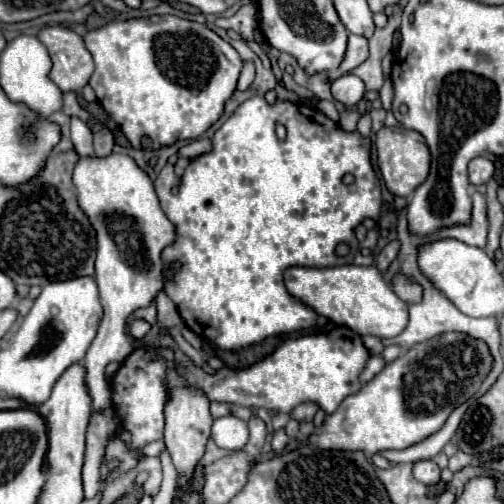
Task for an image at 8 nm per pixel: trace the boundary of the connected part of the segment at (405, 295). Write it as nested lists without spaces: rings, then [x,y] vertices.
[[[396,276],[394,278],[394,292],[398,298],[402,298],[404,302],[418,302],[422,298],[422,288],[408,282],[404,276]]]

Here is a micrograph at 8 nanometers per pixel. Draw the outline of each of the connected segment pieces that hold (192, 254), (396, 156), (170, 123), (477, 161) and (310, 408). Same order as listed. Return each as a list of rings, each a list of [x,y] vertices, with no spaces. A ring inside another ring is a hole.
[[[254,96],[254,98],[248,98],[244,104],[240,104],[238,110],[216,130],[214,138],[212,138],[212,144],[214,144],[214,150],[210,154],[198,156],[184,170],[182,182],[178,182],[172,164],[168,164],[158,174],[158,178],[154,180],[156,194],[160,198],[162,210],[176,224],[176,230],[178,230],[178,242],[174,242],[170,248],[166,248],[162,252],[162,256],[168,262],[174,260],[174,262],[182,264],[182,268],[178,272],[174,272],[174,282],[166,286],[166,294],[178,306],[178,312],[180,312],[182,320],[186,322],[186,326],[190,330],[194,330],[198,336],[206,336],[208,340],[212,340],[222,350],[236,350],[236,348],[242,348],[242,346],[256,344],[256,342],[264,340],[266,336],[288,334],[288,332],[294,332],[294,330],[312,328],[316,324],[318,314],[312,308],[304,306],[302,302],[298,302],[296,298],[292,298],[286,292],[284,282],[282,282],[282,272],[288,266],[316,266],[316,268],[324,268],[324,266],[336,266],[336,264],[352,264],[352,260],[354,260],[354,256],[358,252],[358,240],[354,236],[354,228],[364,218],[378,220],[378,216],[380,216],[380,202],[382,202],[382,198],[380,198],[380,184],[378,184],[378,180],[374,176],[374,170],[372,170],[372,164],[370,164],[370,142],[364,140],[364,138],[360,138],[358,132],[352,132],[352,134],[344,132],[336,122],[332,122],[330,118],[326,118],[322,112],[318,112],[314,108],[298,106],[298,104],[290,104],[290,102],[280,102],[280,100],[274,106],[268,106],[264,98]],[[276,124],[284,124],[286,126],[286,130],[288,130],[286,142],[280,142],[276,138],[276,132],[274,132]],[[346,174],[352,174],[356,178],[356,182],[354,184],[344,184],[342,178]],[[342,242],[350,246],[348,256],[338,256],[336,254],[336,246],[342,244]]]
[[[396,126],[396,128],[378,130],[374,146],[378,152],[378,168],[388,192],[392,192],[394,196],[408,198],[426,180],[430,170],[430,152],[428,152],[426,140],[414,130]]]
[[[170,14],[108,22],[98,30],[86,32],[84,44],[96,64],[90,86],[134,148],[142,146],[142,138],[150,138],[152,148],[158,150],[178,140],[196,140],[202,136],[224,114],[224,104],[234,94],[242,70],[240,54],[206,24]]]
[[[478,156],[468,164],[468,176],[472,184],[486,184],[492,178],[492,174],[494,174],[494,164],[484,156]]]
[[[304,402],[304,404],[300,404],[300,406],[296,406],[294,410],[292,410],[292,416],[296,418],[296,420],[312,420],[314,418],[314,414],[316,414],[316,410],[318,410],[318,404],[312,404],[312,402]]]

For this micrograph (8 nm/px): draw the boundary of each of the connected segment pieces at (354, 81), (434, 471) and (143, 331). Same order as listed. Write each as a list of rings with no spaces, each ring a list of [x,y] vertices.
[[[346,74],[340,76],[338,80],[332,82],[332,96],[336,102],[344,104],[346,108],[352,108],[358,104],[364,96],[364,82],[356,74]]]
[[[422,460],[414,464],[414,476],[426,486],[436,486],[440,482],[440,468],[432,460]]]
[[[134,318],[130,324],[128,324],[128,332],[134,340],[140,340],[144,338],[148,332],[150,332],[150,324],[144,320],[144,318]]]

